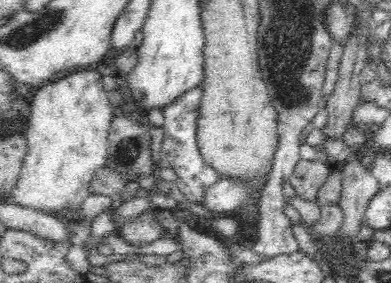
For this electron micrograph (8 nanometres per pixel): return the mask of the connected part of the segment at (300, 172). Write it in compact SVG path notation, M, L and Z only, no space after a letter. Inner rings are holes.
M316 158L312 161L300 160L293 169L289 182L298 198L314 202L318 190L322 188L330 174L329 163L322 163Z

